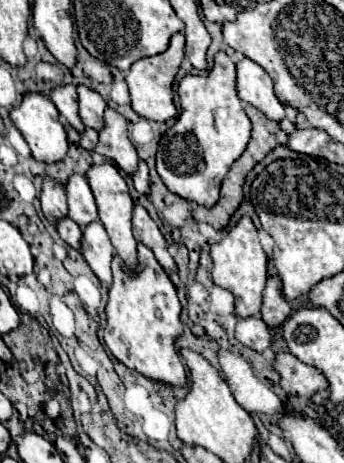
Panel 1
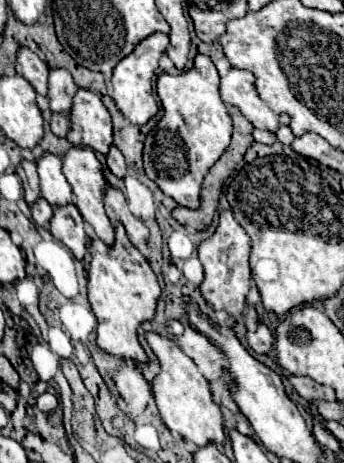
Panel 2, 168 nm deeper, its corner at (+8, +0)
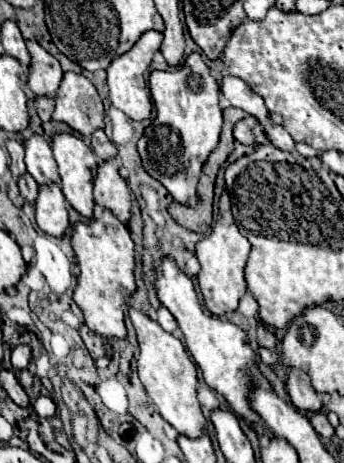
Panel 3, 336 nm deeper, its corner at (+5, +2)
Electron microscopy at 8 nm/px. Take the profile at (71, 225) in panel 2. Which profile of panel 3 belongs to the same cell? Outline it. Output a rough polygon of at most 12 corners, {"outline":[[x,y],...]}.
{"outline":[[43,185],[35,203],[37,225],[67,235],[69,203],[59,185]]}

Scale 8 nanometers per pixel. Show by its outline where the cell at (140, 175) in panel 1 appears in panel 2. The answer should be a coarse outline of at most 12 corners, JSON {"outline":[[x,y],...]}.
{"outline":[[112,145],[106,165],[116,177],[126,175],[124,155]]}

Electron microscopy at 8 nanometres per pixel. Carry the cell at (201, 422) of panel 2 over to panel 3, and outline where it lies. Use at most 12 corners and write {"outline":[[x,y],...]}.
{"outline":[[129,307],[147,395],[181,435],[207,433],[197,365],[157,321]]}

